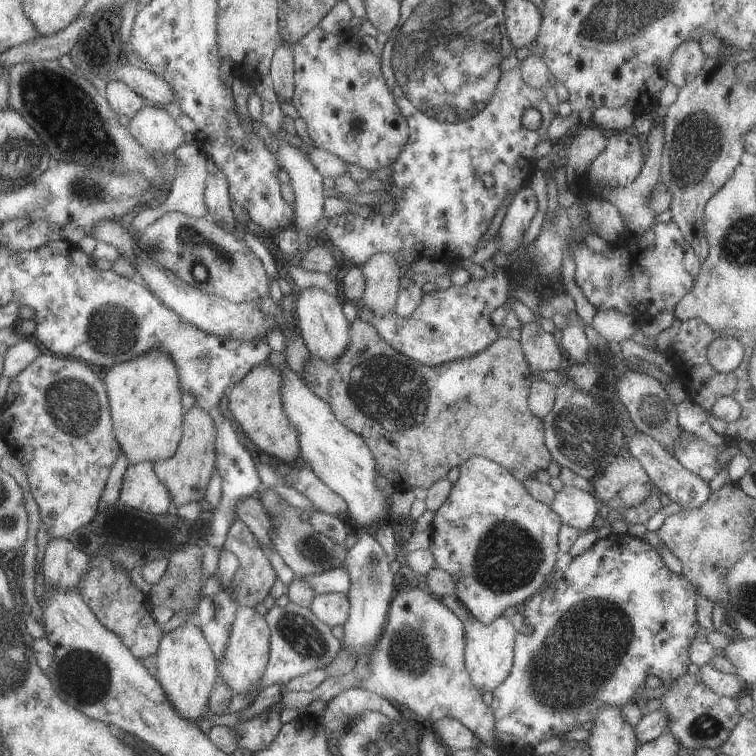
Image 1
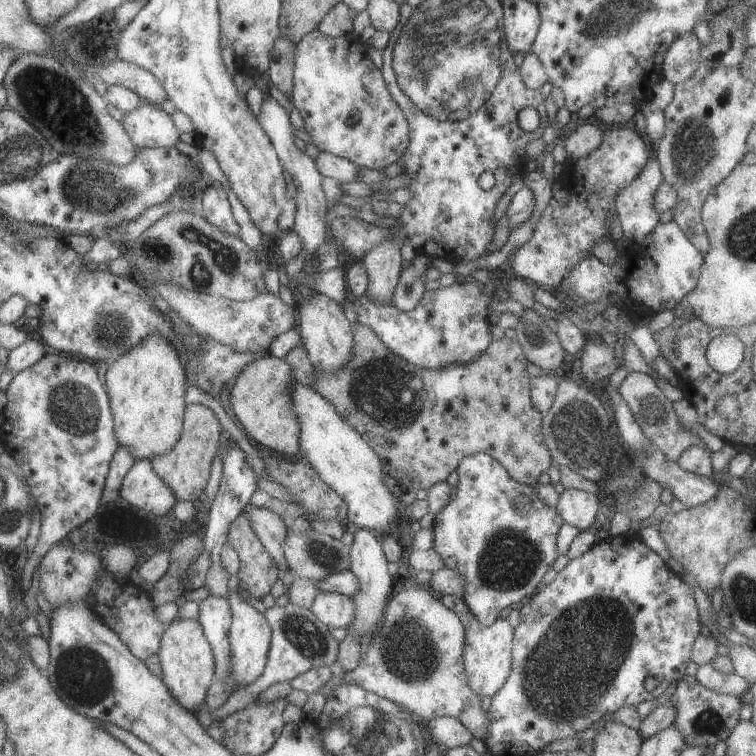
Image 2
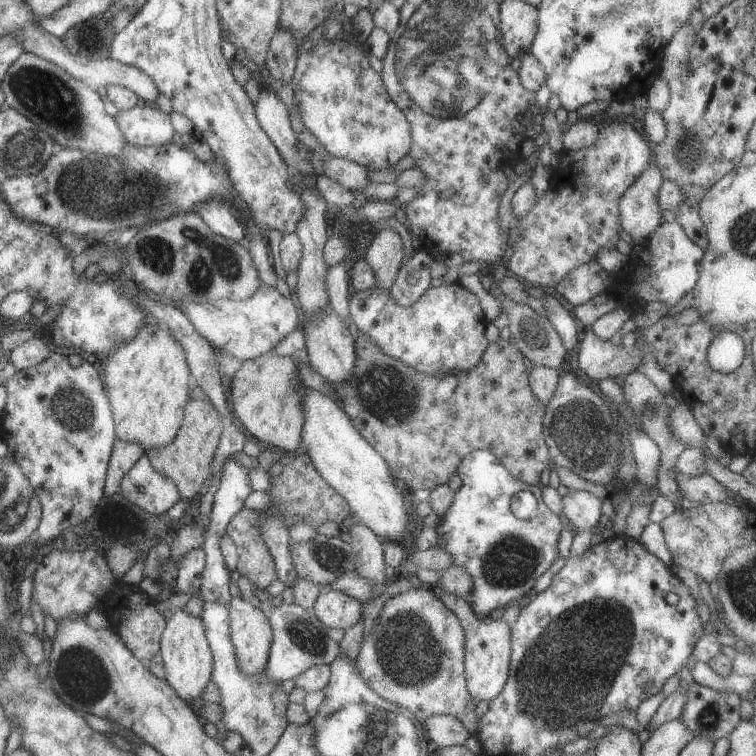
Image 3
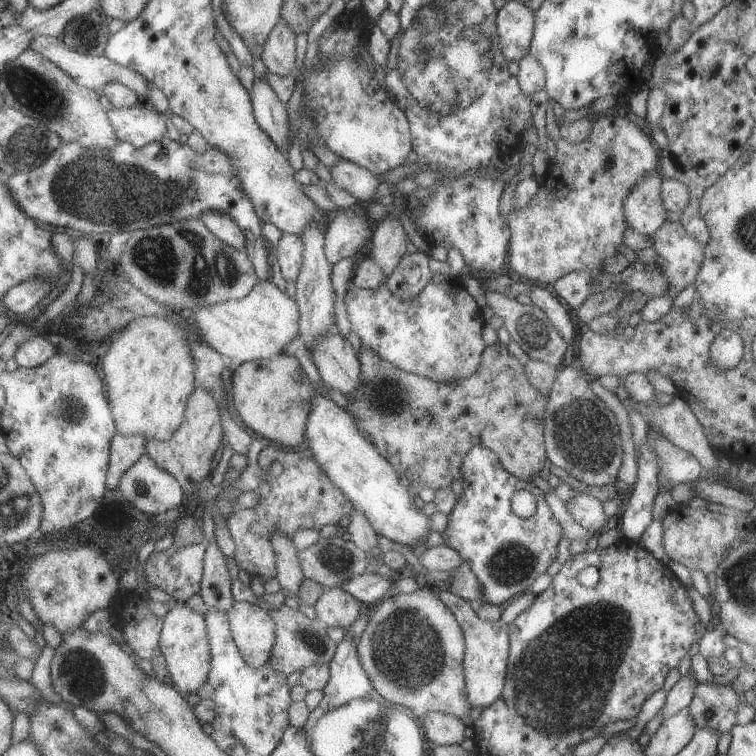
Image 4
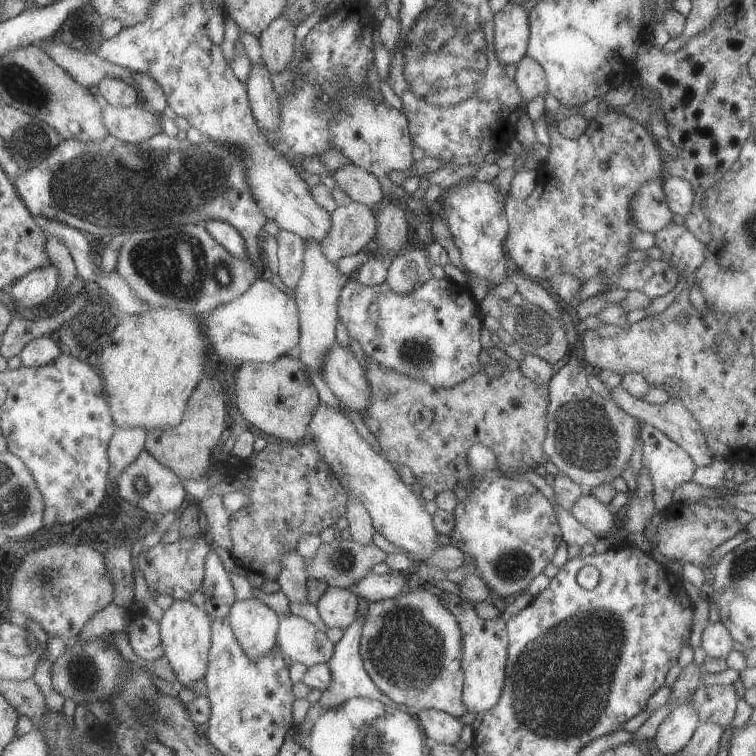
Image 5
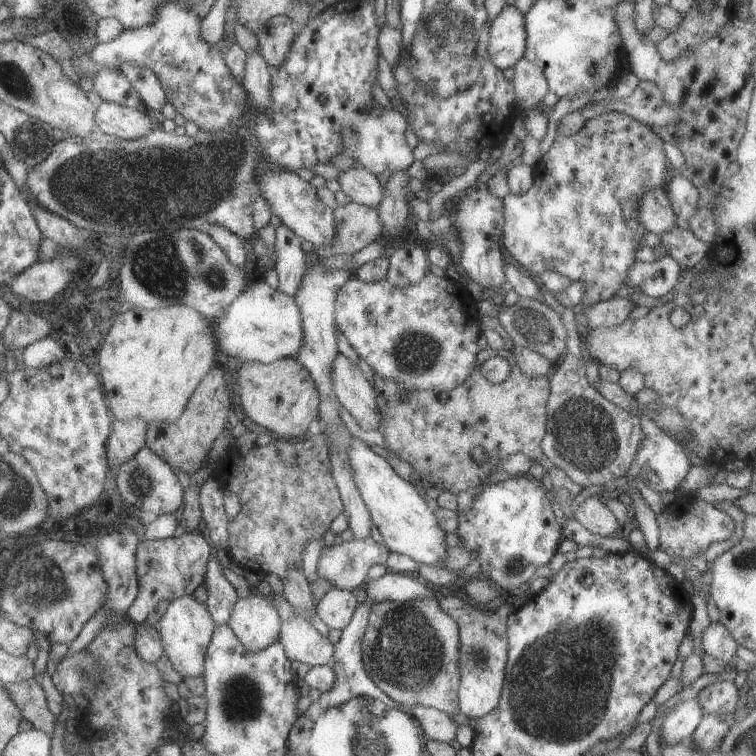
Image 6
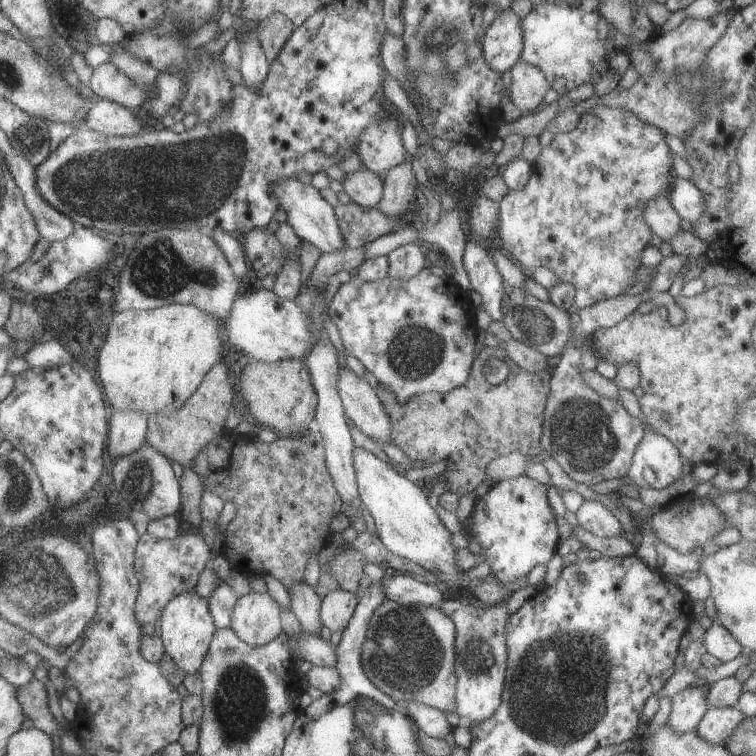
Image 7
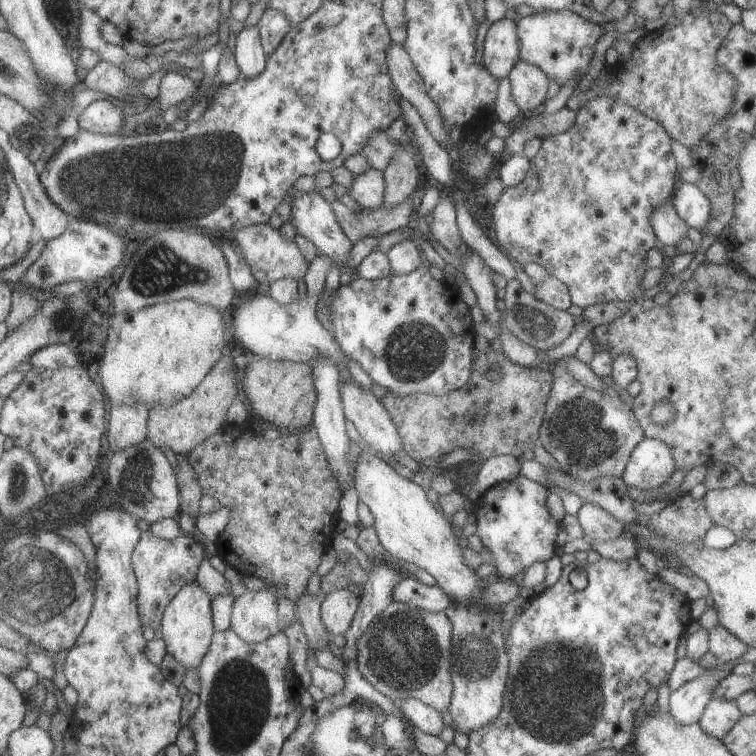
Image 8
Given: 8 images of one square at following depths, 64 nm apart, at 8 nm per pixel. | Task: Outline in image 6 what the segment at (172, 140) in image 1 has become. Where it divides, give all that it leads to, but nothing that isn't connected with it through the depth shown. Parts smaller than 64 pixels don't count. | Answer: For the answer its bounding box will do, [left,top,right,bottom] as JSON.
[94,102,152,140]

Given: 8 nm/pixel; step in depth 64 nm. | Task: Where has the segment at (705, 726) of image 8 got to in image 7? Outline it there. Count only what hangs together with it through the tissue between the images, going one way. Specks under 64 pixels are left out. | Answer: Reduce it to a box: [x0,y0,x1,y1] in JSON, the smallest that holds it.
[696,707,746,745]

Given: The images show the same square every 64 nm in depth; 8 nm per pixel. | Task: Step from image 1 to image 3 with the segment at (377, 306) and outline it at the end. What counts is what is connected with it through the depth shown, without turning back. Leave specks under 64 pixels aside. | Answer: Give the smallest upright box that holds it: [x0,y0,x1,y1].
[365,229,403,291]

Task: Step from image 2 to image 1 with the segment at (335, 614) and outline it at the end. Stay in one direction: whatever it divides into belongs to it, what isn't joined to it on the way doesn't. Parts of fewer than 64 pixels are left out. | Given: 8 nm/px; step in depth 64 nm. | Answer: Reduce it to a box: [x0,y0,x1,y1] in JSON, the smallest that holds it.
[309,593,350,626]

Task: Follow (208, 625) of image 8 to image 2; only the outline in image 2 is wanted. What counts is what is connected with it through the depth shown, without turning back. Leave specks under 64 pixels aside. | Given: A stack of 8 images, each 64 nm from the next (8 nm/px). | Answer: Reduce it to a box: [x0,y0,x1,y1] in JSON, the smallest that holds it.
[159,618,216,716]

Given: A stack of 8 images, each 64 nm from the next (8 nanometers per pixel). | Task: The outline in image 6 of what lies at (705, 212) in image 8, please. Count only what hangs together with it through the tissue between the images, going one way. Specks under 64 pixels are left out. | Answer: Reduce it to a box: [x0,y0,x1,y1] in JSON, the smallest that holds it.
[665,173,700,220]

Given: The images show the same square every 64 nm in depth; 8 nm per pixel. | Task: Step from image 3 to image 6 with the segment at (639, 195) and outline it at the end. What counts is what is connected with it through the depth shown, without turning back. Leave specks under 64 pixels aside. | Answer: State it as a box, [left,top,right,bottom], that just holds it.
[640,188,677,236]

